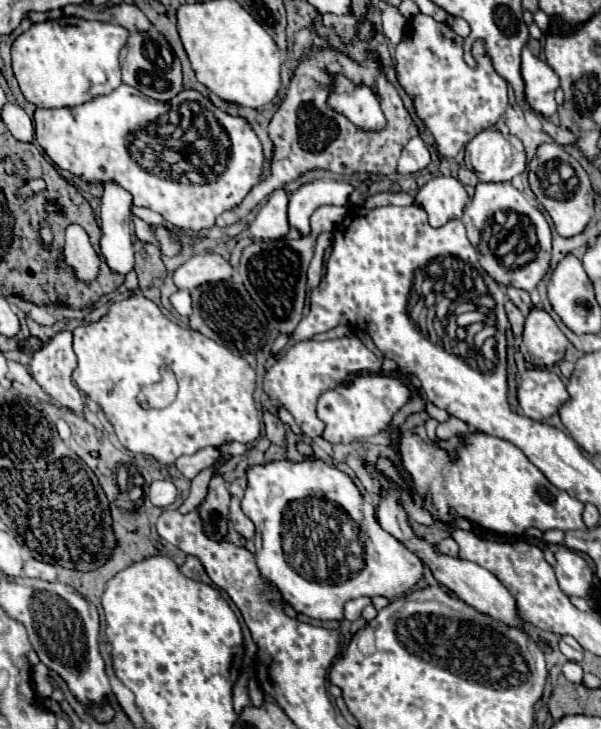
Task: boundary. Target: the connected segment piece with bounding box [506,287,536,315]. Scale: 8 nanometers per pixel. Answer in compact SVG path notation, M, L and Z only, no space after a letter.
M508 287L506 289L508 291L508 297L510 297L510 301L524 313L524 315L528 315L536 305L532 303L532 299L530 299L530 295L526 293L526 291L520 291L520 289L514 289L514 287Z

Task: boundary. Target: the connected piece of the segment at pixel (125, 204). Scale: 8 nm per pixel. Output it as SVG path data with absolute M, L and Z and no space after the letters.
M114 181L104 183L102 195L102 253L112 271L126 275L134 267L134 247L130 239L130 217L132 217L132 195Z

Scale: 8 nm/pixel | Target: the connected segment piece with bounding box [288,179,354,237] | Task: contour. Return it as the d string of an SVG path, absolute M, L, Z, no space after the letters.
M312 181L302 185L288 203L290 227L300 233L300 237L310 235L310 215L320 205L348 205L348 197L354 187L346 181Z

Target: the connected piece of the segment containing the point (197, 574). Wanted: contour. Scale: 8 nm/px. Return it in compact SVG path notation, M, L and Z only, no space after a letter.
M188 555L186 563L180 567L180 571L182 571L182 575L186 575L186 577L190 577L190 579L196 579L196 581L202 581L202 583L206 583L206 585L214 587L214 583L212 583L212 581L210 581L210 577L206 575L206 571L204 571L202 563L200 563L194 555Z

